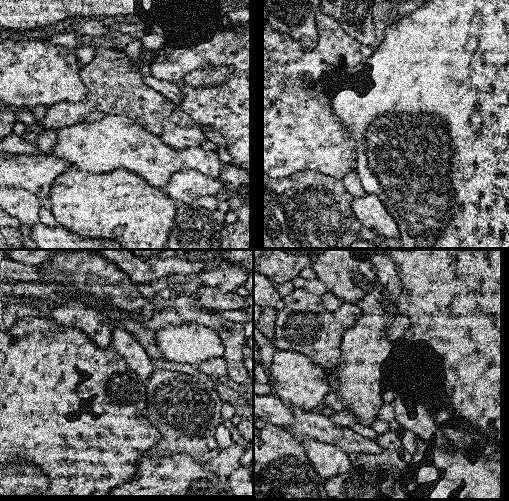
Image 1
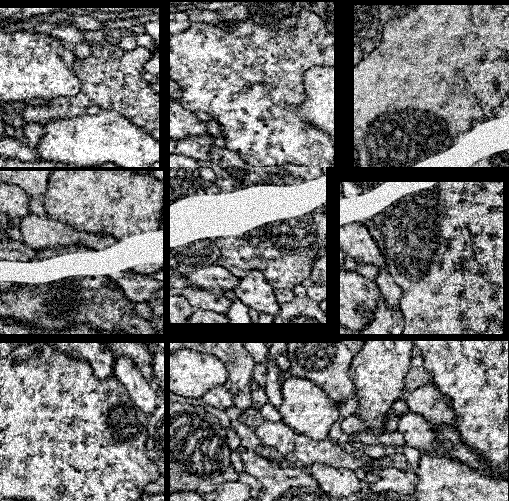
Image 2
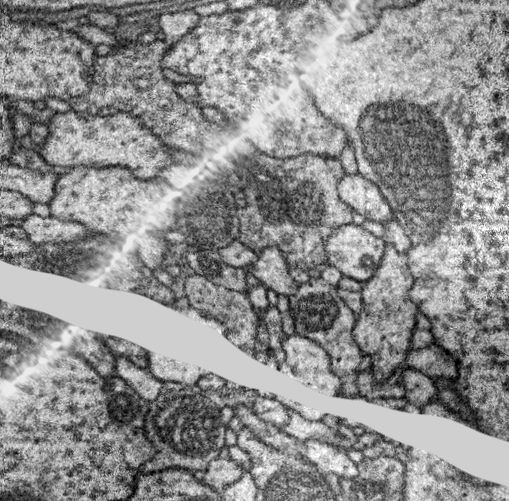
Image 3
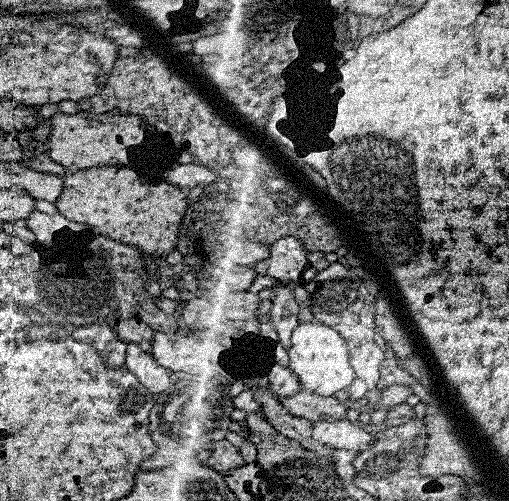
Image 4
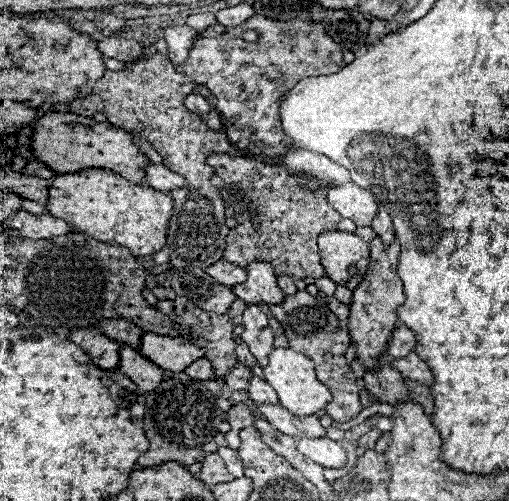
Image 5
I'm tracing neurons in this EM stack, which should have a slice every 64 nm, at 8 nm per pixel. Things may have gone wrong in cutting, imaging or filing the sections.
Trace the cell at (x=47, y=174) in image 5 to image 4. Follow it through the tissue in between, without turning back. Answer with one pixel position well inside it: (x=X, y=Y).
(x=41, y=162)

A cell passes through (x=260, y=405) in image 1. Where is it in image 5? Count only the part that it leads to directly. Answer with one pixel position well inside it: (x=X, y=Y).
(x=260, y=392)

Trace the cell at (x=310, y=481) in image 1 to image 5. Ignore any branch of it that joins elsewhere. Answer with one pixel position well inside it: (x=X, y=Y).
(x=283, y=500)

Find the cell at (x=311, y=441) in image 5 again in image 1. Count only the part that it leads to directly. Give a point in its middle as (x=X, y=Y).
(x=331, y=462)

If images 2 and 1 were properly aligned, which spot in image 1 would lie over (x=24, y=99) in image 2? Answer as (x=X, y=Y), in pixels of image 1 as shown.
(x=33, y=103)

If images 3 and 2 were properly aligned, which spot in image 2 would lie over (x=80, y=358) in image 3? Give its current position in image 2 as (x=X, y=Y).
(x=81, y=365)

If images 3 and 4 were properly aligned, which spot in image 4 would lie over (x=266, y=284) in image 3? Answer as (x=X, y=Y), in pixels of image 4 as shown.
(x=281, y=278)

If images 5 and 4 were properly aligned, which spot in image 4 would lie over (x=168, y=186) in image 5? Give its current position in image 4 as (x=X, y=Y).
(x=183, y=180)

